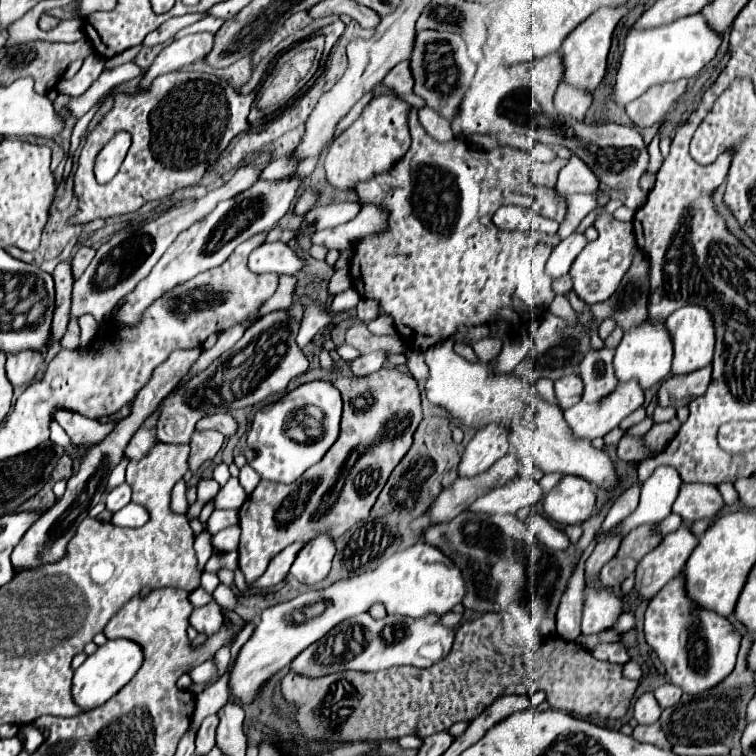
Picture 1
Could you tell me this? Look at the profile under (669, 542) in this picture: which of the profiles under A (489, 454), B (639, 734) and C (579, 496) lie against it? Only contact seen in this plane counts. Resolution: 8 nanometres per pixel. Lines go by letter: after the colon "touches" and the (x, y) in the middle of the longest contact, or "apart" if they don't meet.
A: apart
B: apart
C: apart

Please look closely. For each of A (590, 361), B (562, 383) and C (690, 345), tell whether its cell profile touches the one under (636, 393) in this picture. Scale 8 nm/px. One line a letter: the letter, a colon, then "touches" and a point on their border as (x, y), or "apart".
A: touches (602, 397)
B: touches (572, 405)
C: apart

